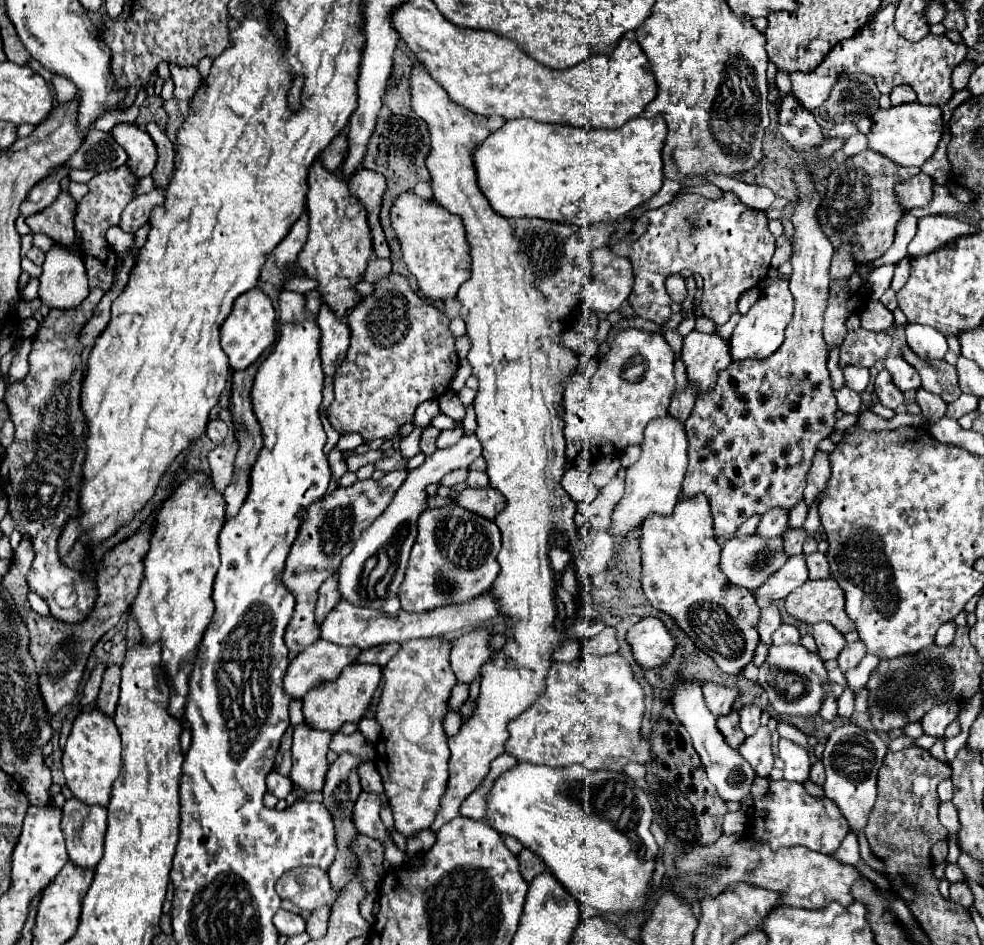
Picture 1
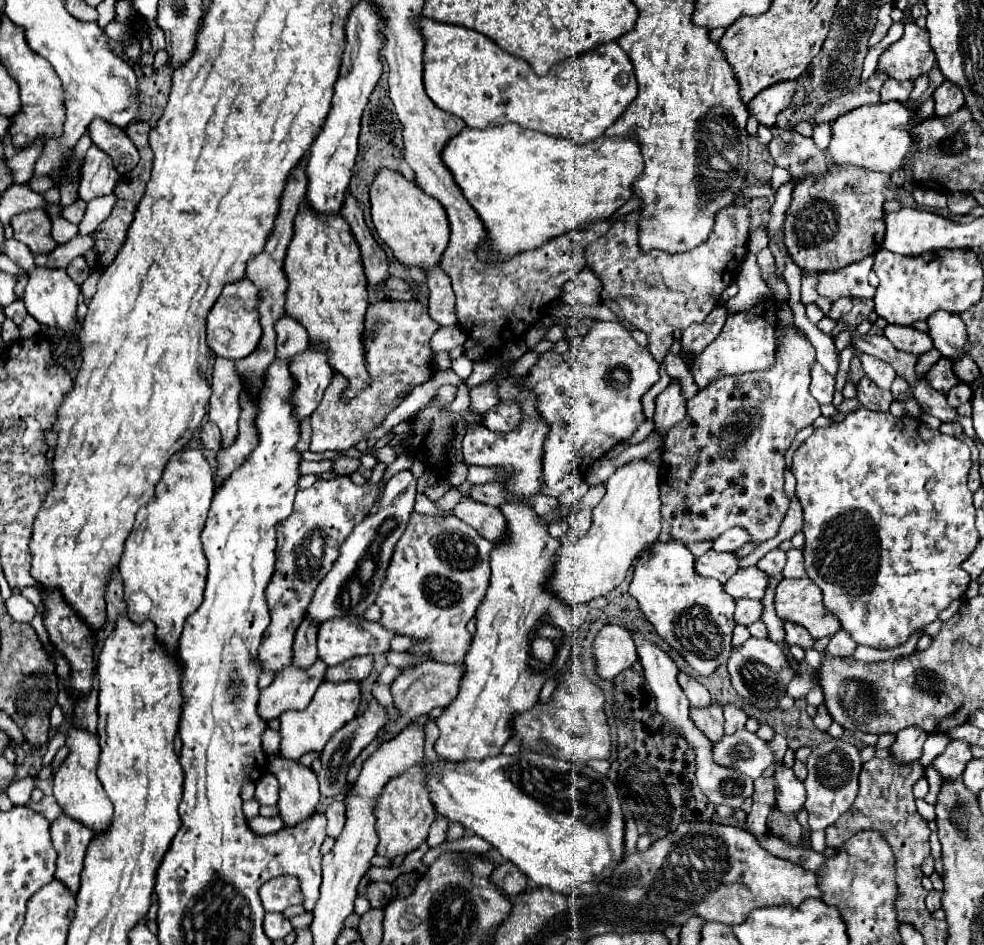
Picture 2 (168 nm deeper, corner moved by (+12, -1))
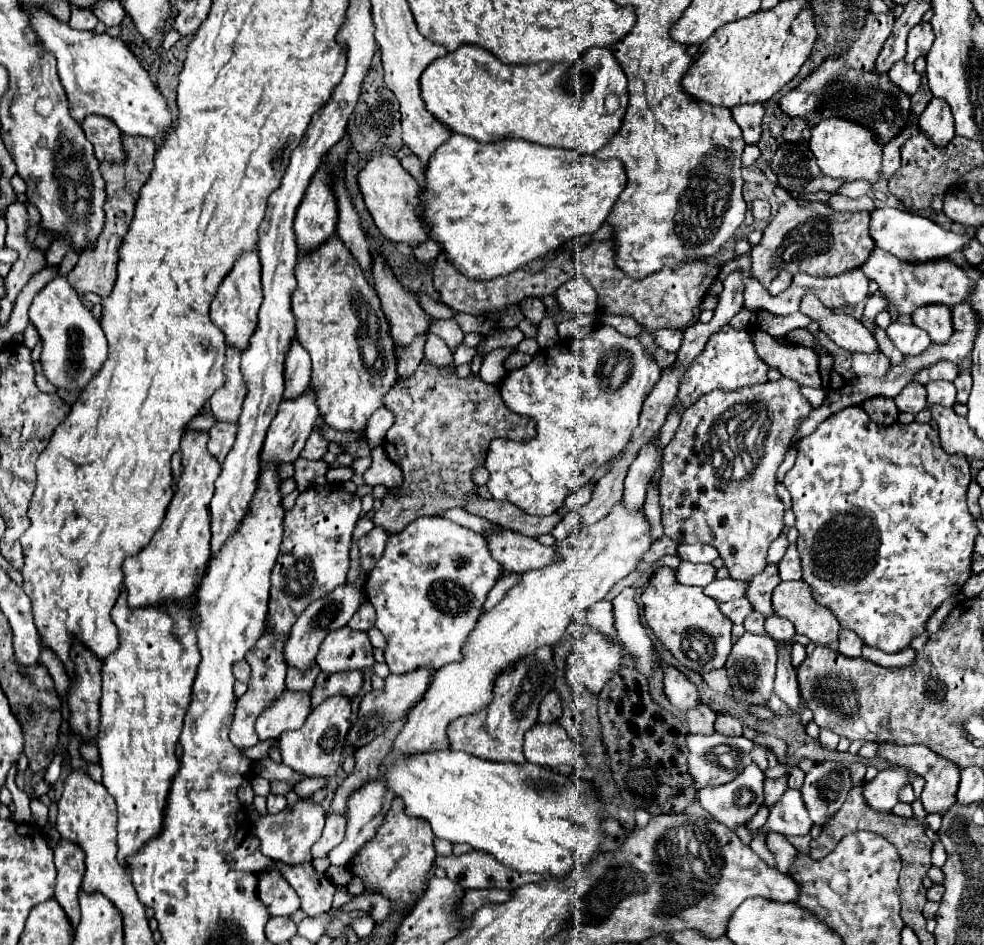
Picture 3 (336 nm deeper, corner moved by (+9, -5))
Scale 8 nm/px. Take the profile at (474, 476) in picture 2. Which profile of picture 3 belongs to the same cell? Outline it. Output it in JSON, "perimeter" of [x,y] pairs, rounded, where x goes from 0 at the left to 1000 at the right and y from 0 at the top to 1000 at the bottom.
{"perimeter":[[[608,345],[593,358],[577,360],[575,364],[569,360],[563,368],[549,368],[539,385],[520,392],[508,406],[514,430],[524,438],[543,442],[547,447],[547,459],[539,468],[513,463],[500,466],[494,485],[494,495],[498,497],[496,519],[500,525],[504,529],[516,529],[543,546],[563,544],[575,525],[593,514],[610,493],[634,476],[646,453],[654,421],[671,402],[671,396],[671,387],[648,358],[632,356],[618,345]]]}

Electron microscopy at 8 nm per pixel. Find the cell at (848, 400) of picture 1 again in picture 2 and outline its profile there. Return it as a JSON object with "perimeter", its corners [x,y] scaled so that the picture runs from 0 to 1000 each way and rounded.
{"perimeter":[[[832,383],[824,392],[824,417],[832,428],[845,428],[849,419],[849,400],[840,396]]]}

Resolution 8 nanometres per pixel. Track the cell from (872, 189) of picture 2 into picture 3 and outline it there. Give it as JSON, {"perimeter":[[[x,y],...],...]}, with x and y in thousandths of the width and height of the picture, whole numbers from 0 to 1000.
{"perimeter":[[[801,212],[793,216],[791,226],[776,243],[772,258],[762,265],[764,294],[780,303],[795,286],[839,294],[876,281],[888,262],[882,248],[882,231],[882,224],[848,224],[833,214],[817,214],[815,218],[809,212]]]}

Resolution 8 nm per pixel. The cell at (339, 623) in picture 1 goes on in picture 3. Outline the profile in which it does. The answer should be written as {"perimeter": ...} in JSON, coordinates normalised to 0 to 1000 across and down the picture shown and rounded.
{"perimeter":[[[354,662],[339,667],[327,679],[321,701],[325,709],[333,713],[376,707],[380,703],[380,696],[376,690],[374,671],[358,667]]]}

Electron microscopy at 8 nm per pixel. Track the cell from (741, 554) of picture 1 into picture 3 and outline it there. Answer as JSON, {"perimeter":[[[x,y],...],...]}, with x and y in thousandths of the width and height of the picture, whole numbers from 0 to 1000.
{"perimeter":[[[691,595],[687,601],[687,616],[689,618],[699,618],[699,620],[717,620],[720,616],[726,614],[726,601],[724,597],[701,597],[701,595]]]}

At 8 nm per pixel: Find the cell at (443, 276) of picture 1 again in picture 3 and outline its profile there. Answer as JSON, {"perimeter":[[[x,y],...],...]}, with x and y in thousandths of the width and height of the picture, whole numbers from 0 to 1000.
{"perimeter":[[[378,163],[372,176],[364,184],[364,199],[372,214],[374,224],[380,231],[384,243],[400,254],[411,258],[427,258],[435,254],[433,237],[427,231],[427,197],[425,193],[407,176],[407,169],[396,163]]]}

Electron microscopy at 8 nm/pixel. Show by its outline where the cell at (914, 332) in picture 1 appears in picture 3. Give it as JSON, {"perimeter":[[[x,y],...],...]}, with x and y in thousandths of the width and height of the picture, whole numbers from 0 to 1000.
{"perimeter":[[[907,341],[900,347],[904,360],[909,362],[909,366],[917,372],[917,375],[925,375],[931,377],[935,375],[935,370],[941,370],[945,366],[945,358],[939,349],[935,349],[929,343],[915,343],[915,341]]]}

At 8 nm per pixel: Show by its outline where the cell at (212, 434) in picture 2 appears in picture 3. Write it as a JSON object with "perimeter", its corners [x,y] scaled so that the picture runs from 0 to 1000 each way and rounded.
{"perimeter":[[[222,447],[220,451],[215,451],[215,455],[213,455],[211,476],[213,476],[213,480],[215,480],[222,489],[228,489],[230,480],[232,480],[234,474],[238,472],[240,457],[242,457],[242,449]]]}

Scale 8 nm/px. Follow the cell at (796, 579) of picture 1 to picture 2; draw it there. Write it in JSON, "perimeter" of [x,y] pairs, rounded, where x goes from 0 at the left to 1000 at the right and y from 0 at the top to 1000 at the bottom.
{"perimeter":[[[761,599],[757,603],[751,603],[741,616],[737,616],[739,629],[743,629],[747,635],[753,633],[769,633],[773,635],[784,618],[782,607],[771,603],[769,599]]]}

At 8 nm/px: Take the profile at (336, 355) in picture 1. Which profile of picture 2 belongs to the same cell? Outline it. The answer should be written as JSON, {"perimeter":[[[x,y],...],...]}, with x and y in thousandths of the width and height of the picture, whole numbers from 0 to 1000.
{"perimeter":[[[314,364],[310,372],[298,377],[294,389],[302,404],[296,425],[300,430],[302,442],[308,444],[324,430],[328,415],[336,404],[338,392],[334,387],[334,372]]]}

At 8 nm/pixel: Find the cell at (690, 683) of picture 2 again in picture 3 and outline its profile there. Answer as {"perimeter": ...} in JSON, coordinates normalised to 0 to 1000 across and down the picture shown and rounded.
{"perimeter":[[[685,705],[675,707],[675,734],[693,753],[699,753],[711,743],[707,726]]]}

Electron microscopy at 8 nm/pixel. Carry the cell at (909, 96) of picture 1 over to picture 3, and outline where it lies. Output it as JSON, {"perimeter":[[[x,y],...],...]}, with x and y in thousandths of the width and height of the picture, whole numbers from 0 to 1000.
{"perimeter":[[[919,63],[909,66],[909,70],[904,72],[902,80],[904,80],[904,85],[907,85],[911,91],[915,91],[923,102],[927,102],[927,99],[933,95],[933,91],[935,91],[935,80],[929,76],[929,70],[927,70],[927,68],[921,68]]]}

